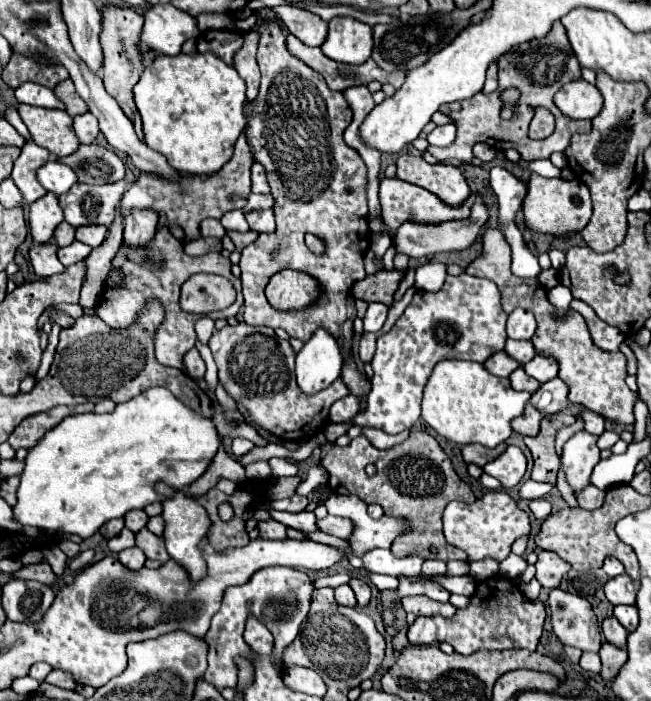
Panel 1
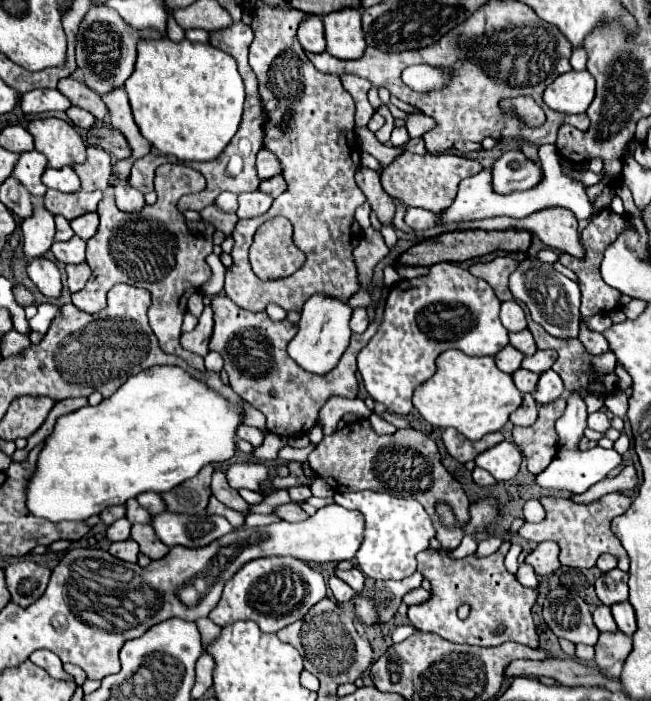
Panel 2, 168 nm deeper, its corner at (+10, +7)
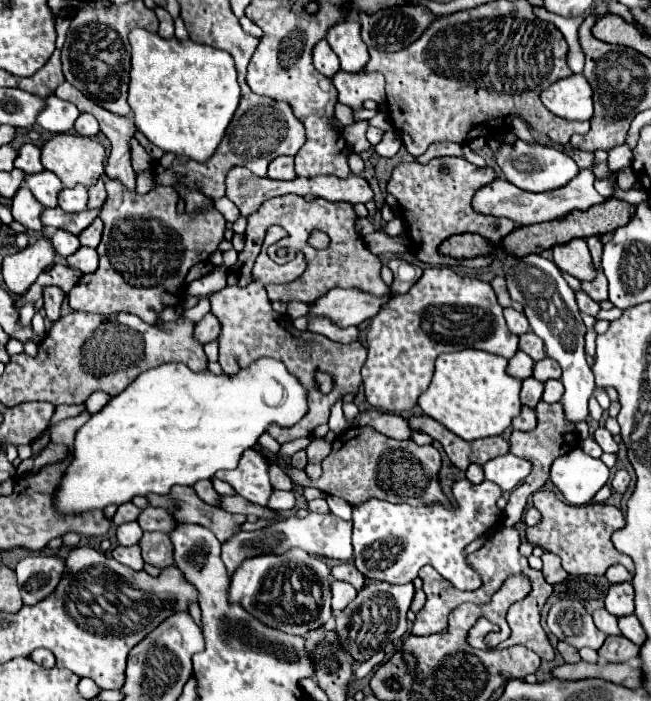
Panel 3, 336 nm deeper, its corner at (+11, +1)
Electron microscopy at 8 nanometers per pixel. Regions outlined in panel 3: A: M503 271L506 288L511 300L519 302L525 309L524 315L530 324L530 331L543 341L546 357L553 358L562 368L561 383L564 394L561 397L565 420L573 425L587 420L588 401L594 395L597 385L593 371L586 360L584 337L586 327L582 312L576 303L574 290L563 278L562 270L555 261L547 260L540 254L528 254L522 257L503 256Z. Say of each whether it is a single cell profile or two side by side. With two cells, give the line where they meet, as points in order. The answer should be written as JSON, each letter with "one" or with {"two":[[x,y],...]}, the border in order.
{"A":"one"}

